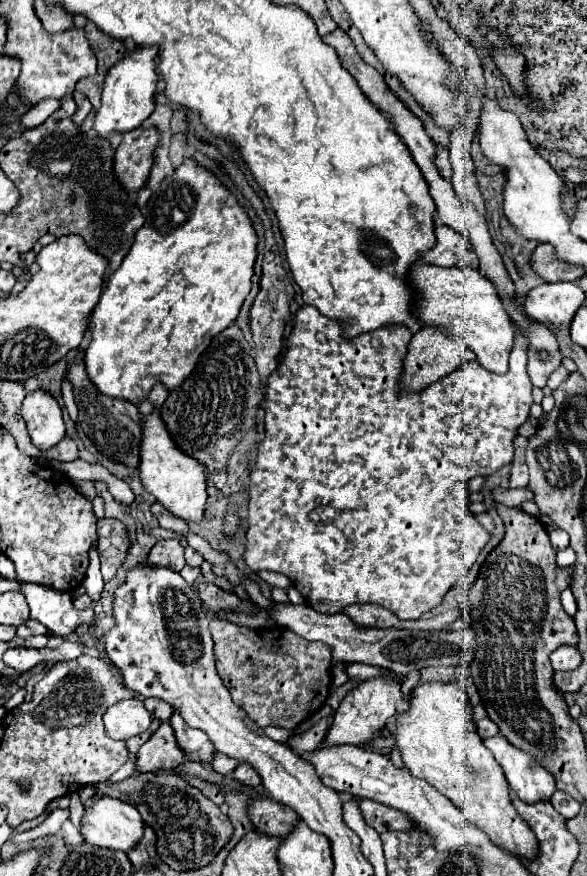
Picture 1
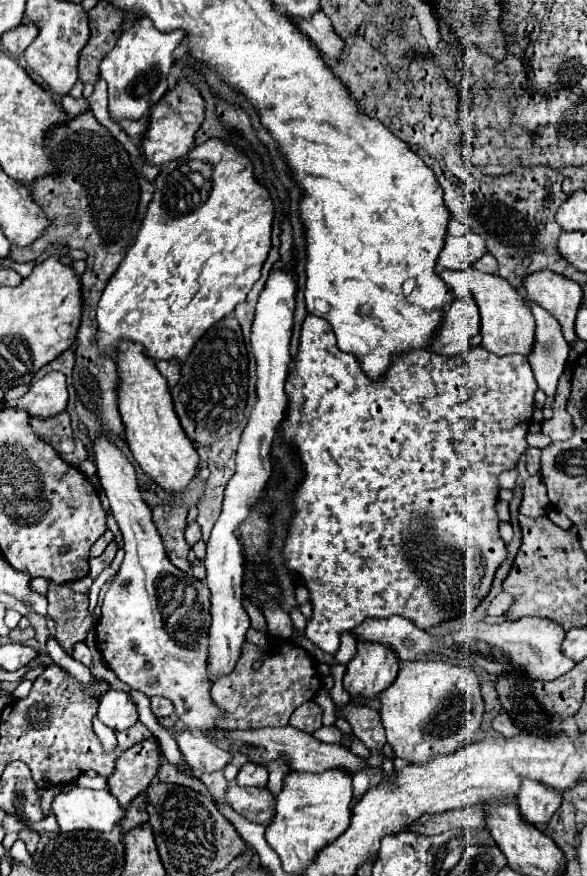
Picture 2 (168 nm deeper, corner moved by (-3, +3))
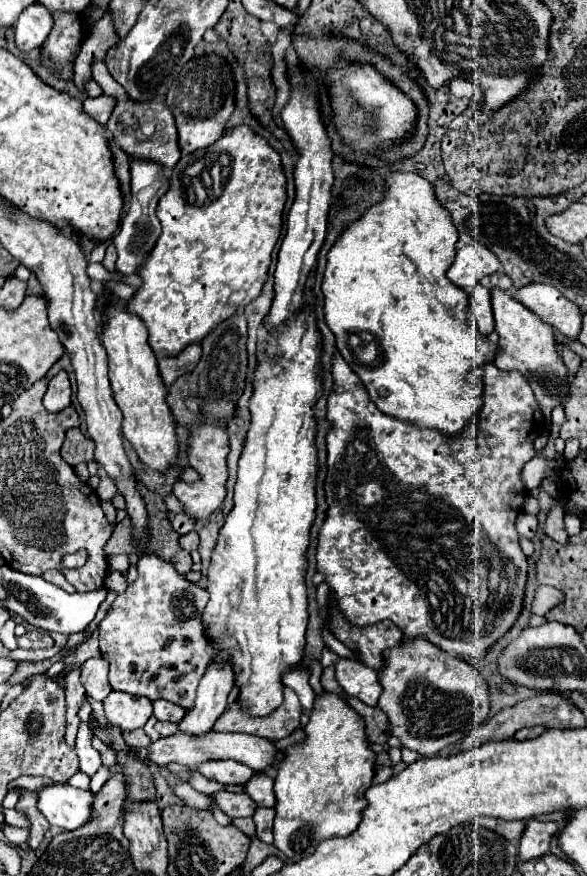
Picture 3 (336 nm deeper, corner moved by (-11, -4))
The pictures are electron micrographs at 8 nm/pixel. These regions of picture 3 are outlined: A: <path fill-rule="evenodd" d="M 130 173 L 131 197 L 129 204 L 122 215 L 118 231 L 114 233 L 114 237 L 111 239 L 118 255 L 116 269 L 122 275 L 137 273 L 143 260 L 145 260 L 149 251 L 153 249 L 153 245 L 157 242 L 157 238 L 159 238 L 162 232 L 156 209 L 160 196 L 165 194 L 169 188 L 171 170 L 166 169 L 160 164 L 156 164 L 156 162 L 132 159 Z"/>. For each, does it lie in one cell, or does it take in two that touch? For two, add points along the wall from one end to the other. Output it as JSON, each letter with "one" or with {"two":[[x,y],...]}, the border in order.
{"A":"one"}

